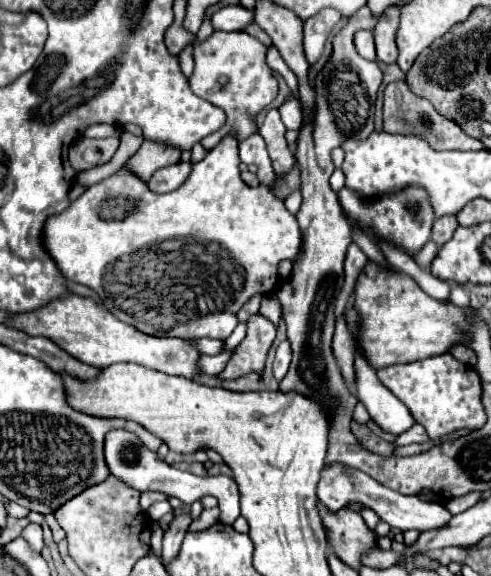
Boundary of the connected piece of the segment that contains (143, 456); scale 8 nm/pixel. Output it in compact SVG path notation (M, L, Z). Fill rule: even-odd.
M113 429L105 435L105 463L109 467L109 473L123 481L127 487L137 489L139 493L145 491L159 491L171 497L181 499L183 503L191 505L193 501L213 495L219 501L219 507L223 509L223 523L233 525L233 521L239 517L239 489L235 479L219 475L219 477L197 477L185 471L179 471L171 467L165 459L159 457L157 451L147 449L141 439L135 433L129 433L125 429Z

